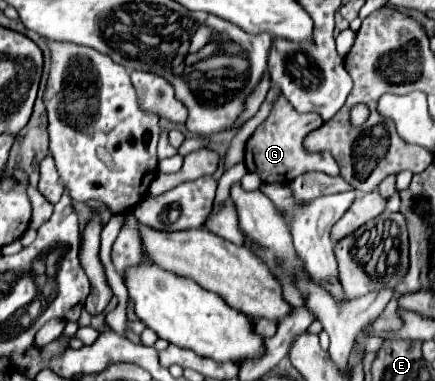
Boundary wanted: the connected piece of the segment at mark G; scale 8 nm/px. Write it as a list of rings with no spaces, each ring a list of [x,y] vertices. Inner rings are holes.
[[[280,92],[278,98],[274,100],[270,116],[254,130],[254,134],[246,142],[244,162],[248,172],[256,172],[262,178],[262,182],[268,184],[270,182],[288,184],[296,176],[312,170],[322,170],[326,174],[338,176],[338,164],[330,152],[308,152],[304,148],[304,138],[322,124],[324,120],[318,114],[296,114],[296,110],[292,110],[292,104],[288,104],[284,94]]]

